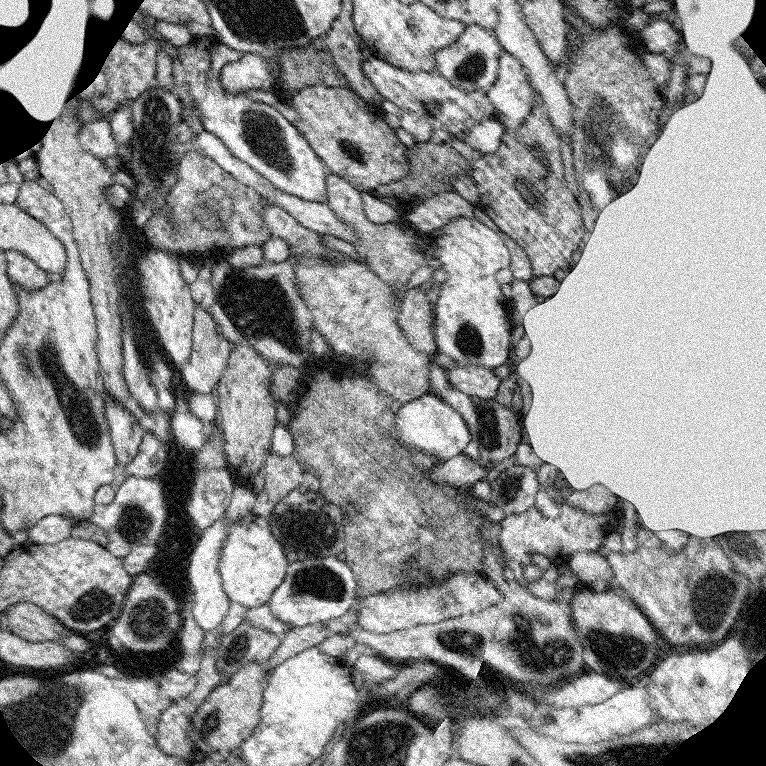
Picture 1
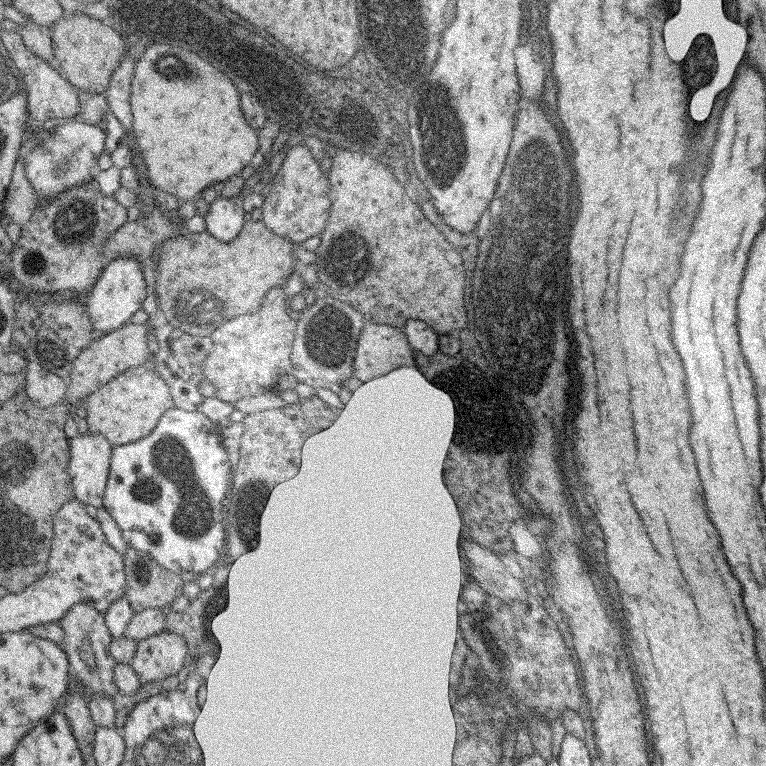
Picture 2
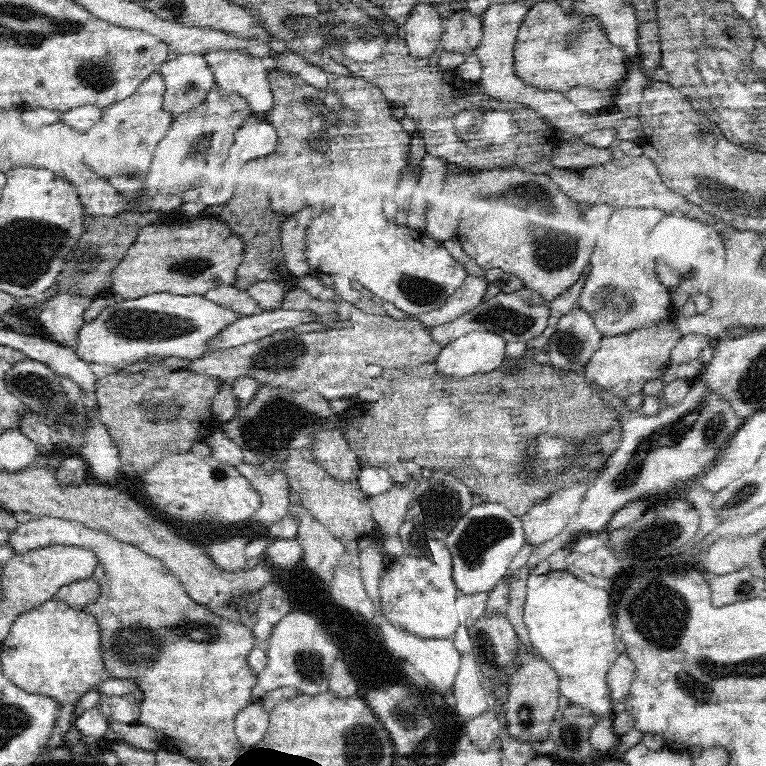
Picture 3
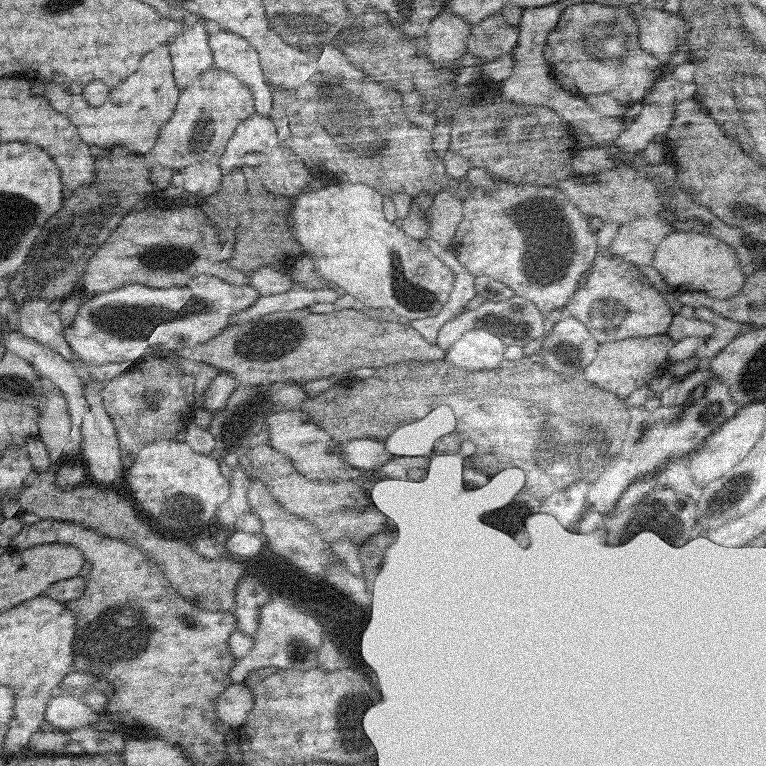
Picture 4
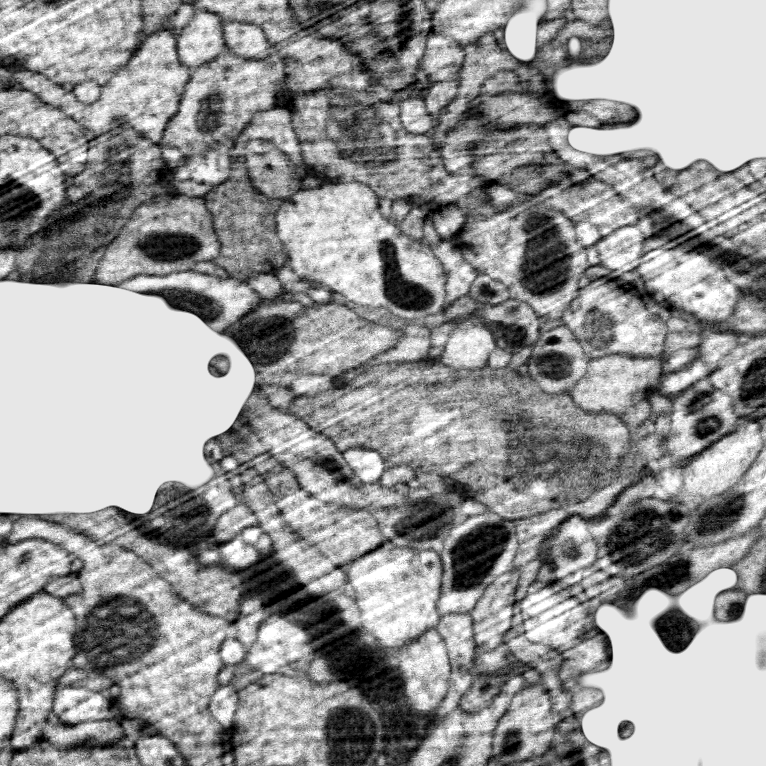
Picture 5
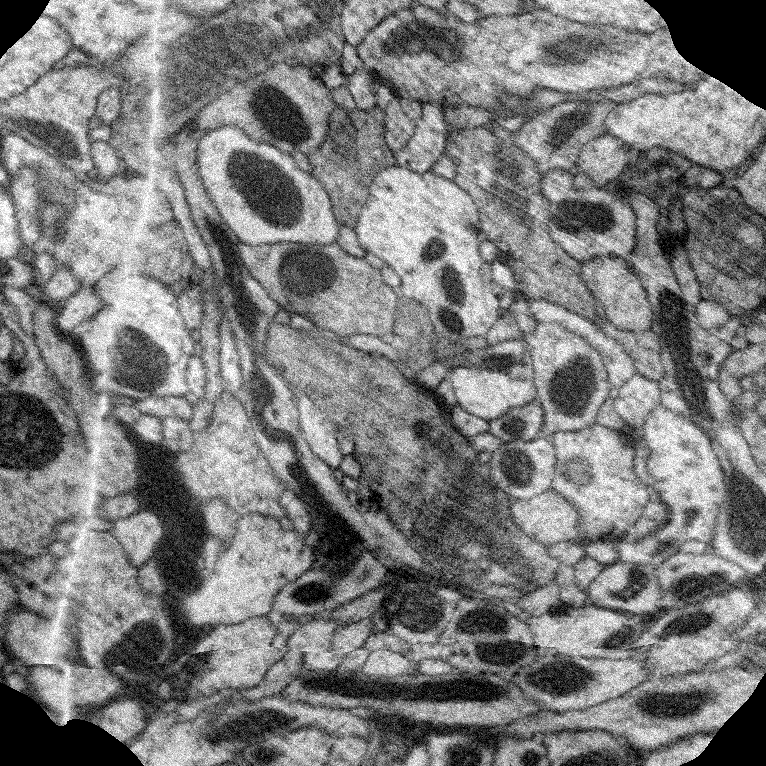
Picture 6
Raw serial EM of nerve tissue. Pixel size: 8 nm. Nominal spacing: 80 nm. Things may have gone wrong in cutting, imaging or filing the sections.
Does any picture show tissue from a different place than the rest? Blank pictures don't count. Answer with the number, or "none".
2

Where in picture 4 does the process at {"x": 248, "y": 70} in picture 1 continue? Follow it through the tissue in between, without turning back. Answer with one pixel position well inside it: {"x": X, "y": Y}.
{"x": 38, "y": 321}

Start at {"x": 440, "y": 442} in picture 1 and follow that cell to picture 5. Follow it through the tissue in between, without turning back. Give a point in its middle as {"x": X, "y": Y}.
{"x": 471, "y": 346}

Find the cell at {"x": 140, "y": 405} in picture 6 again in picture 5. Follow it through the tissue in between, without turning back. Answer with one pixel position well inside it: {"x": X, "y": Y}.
{"x": 230, "y": 525}

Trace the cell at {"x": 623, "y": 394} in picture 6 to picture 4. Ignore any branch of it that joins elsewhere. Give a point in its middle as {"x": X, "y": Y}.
{"x": 638, "y": 241}

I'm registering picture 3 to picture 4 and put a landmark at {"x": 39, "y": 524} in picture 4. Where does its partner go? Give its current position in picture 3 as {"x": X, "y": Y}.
{"x": 36, "y": 526}

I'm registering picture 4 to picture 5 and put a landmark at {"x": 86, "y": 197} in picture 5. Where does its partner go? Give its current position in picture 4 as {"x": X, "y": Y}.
{"x": 77, "y": 206}

